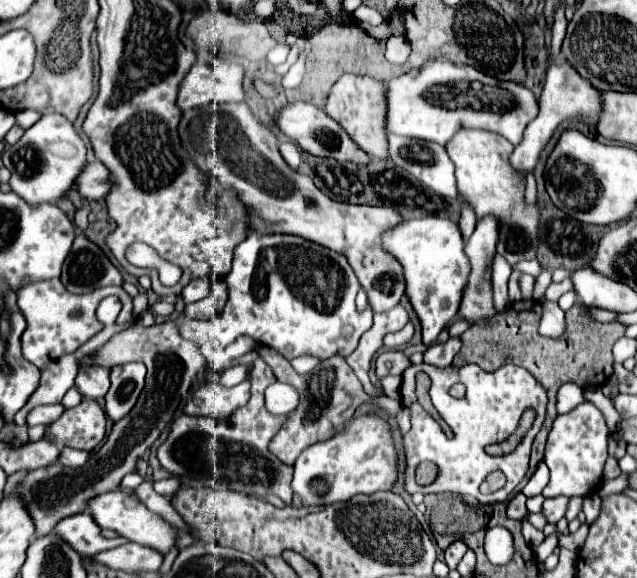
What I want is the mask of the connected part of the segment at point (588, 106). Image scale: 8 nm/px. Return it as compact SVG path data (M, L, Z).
M558 61L552 63L546 75L546 85L540 97L540 113L538 117L530 123L530 127L526 127L526 135L522 139L520 145L514 147L512 155L510 155L510 165L514 169L524 169L524 171L532 171L540 151L546 147L546 143L550 141L550 137L554 135L556 127L562 121L568 119L582 119L582 121L594 121L598 117L598 111L602 111L602 101L600 101L600 91L590 87L590 83L586 83L586 79L582 79L566 61Z

